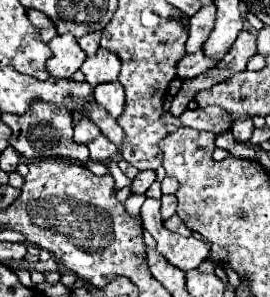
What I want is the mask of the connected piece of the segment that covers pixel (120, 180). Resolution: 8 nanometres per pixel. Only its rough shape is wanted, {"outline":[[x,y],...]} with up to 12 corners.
{"outline":[[116,162],[106,166],[114,178],[115,189],[131,185],[132,180],[122,173]]}

